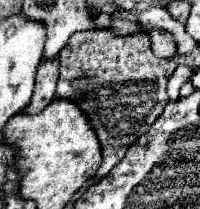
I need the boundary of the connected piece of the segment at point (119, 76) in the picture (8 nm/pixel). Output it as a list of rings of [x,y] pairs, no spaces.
[[[105,28],[75,32],[59,52],[59,62],[57,98],[77,102],[101,140],[103,162],[95,174],[95,180],[99,180],[111,172],[125,156],[127,146],[143,136],[163,112],[163,106],[169,102],[167,80],[177,64],[171,58],[157,58],[151,52],[151,42],[145,32],[113,36]]]

